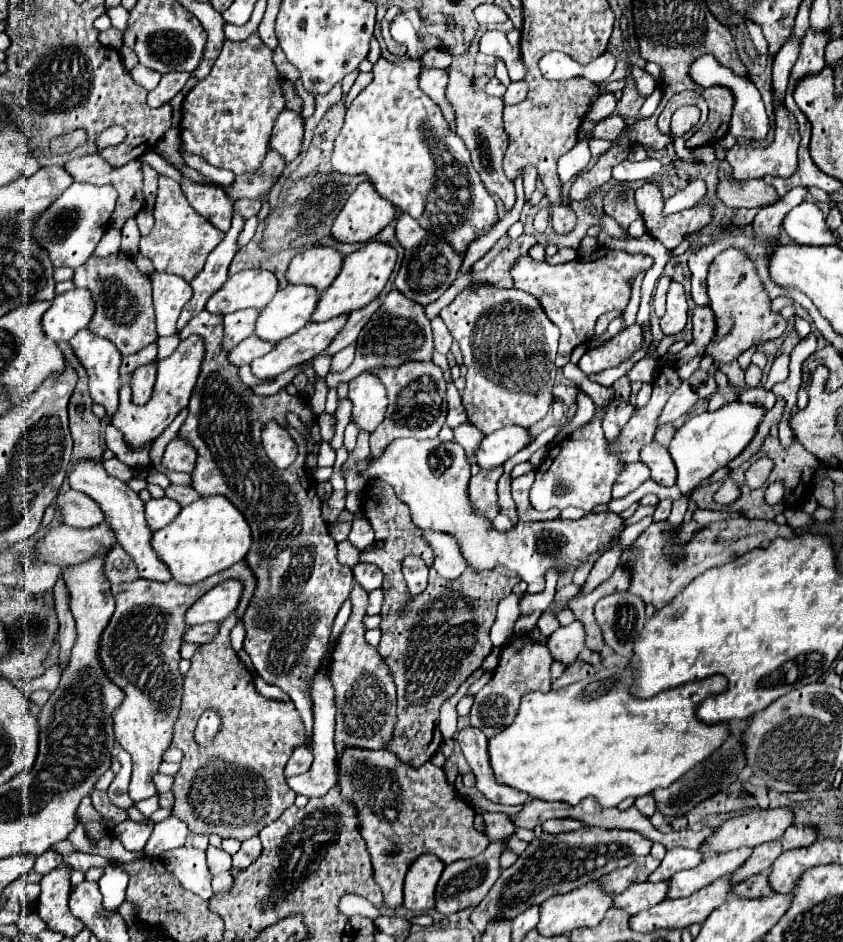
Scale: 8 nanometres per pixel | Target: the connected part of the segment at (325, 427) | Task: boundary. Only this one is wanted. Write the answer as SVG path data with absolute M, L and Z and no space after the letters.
M324 412L318 417L318 424L321 438L330 444L335 433L335 416Z

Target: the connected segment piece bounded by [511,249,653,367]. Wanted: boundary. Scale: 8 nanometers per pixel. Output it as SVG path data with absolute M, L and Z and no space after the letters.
M603 249L601 255L593 261L575 259L563 265L549 265L545 261L533 261L529 255L519 257L511 267L513 287L525 293L531 293L543 303L543 311L551 323L555 323L561 331L561 345L557 351L557 367L565 367L569 363L571 351L577 345L583 345L593 337L595 323L599 315L625 309L631 297L631 289L627 279L637 277L641 271L647 271L653 265L653 259L643 253L625 253L615 249Z

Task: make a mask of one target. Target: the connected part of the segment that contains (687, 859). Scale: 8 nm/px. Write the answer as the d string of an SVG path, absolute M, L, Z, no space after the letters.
M677 847L677 849L671 849L667 851L665 859L661 861L661 865L655 869L653 875L647 877L647 881L667 881L671 875L675 875L677 871L683 871L683 869L693 869L701 863L701 853L697 849L683 849L683 847Z

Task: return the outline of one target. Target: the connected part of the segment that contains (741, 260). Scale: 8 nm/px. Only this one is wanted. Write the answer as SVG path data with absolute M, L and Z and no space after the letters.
M727 249L713 259L707 273L707 295L717 325L715 337L711 339L711 345L707 345L699 369L669 397L659 417L659 425L673 423L677 417L687 415L701 399L711 397L717 389L715 373L721 369L721 365L739 359L739 355L751 347L779 339L787 329L787 319L771 311L771 299L757 275L755 263L751 263L749 255L741 249Z

